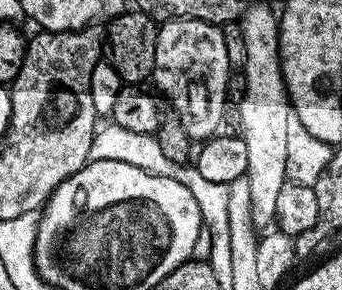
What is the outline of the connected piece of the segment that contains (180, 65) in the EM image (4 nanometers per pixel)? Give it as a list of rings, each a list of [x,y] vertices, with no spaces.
[[[176,19],[163,22],[156,34],[155,69],[152,81],[172,103],[184,131],[193,141],[211,138],[227,108],[228,76],[232,70],[223,33],[217,25],[198,19]]]

